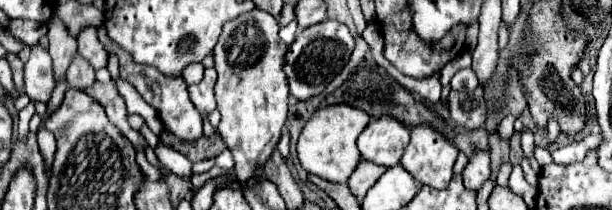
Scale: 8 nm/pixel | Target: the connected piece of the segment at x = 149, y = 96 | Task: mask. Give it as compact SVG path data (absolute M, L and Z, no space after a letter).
M98 28L98 38L100 38L102 46L106 48L106 52L118 56L118 60L120 60L120 76L124 80L128 80L138 90L138 94L158 112L160 120L162 120L162 116L172 118L168 122L162 120L164 128L170 134L174 134L176 138L186 140L186 142L192 142L192 140L196 140L196 138L202 136L202 116L198 114L198 110L194 110L194 104L190 102L186 84L184 84L182 78L166 78L164 74L158 74L158 70L154 70L152 66L138 66L130 58L130 54L124 54L124 50L118 50L118 46L114 46L114 42L110 42L110 38L106 38L106 30L104 28Z

